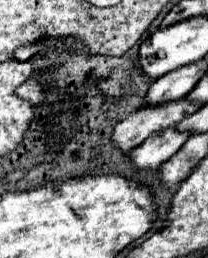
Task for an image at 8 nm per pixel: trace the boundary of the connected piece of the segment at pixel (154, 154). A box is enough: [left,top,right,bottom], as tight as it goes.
[125,128,187,170]

